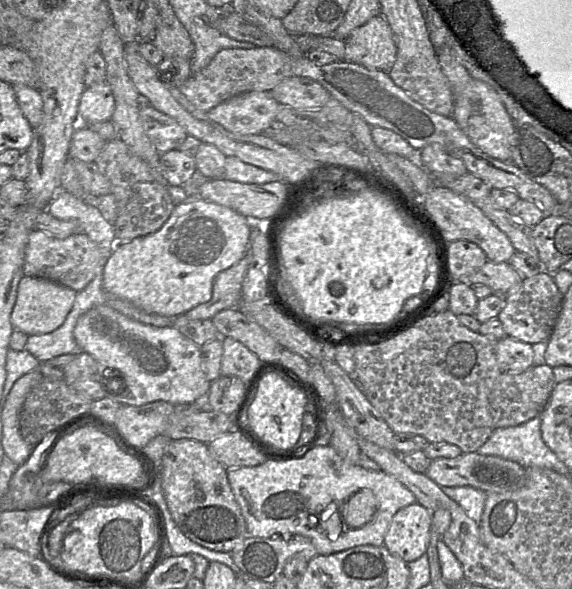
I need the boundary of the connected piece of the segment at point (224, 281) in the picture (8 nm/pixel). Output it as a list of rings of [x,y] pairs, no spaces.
[[[250,240],[247,254],[214,279],[211,299],[186,312],[184,316],[189,320],[212,319],[222,310],[238,307],[242,301],[242,287],[249,264]]]

